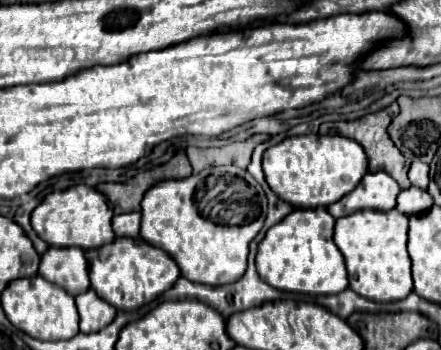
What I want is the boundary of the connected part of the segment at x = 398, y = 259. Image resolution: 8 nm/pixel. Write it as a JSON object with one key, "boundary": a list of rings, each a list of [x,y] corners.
{"boundary":[[[396,208],[388,212],[360,210],[336,220],[334,242],[342,252],[348,268],[350,288],[374,302],[404,300],[412,292],[410,256],[406,252],[408,216]]]}

